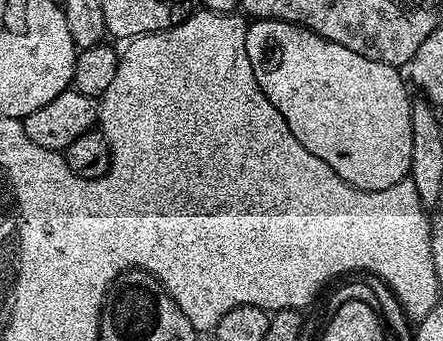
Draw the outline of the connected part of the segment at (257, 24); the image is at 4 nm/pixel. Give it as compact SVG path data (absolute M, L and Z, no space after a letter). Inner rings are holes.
M275 18L248 22L246 56L250 56L250 68L254 80L258 80L258 88L282 112L282 120L290 124L290 132L294 132L298 144L306 152L314 152L318 160L330 164L339 178L359 190L381 190L409 177L413 99L408 98L405 75L397 67L366 60L366 56L358 56L358 52L350 52L350 48L318 36L303 24L278 22Z

